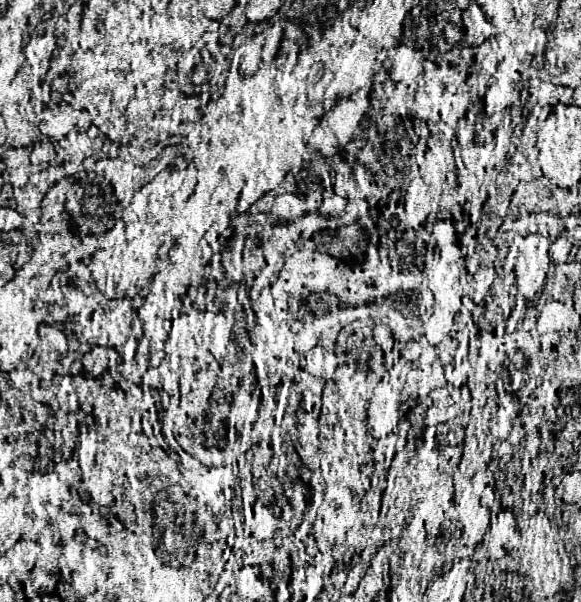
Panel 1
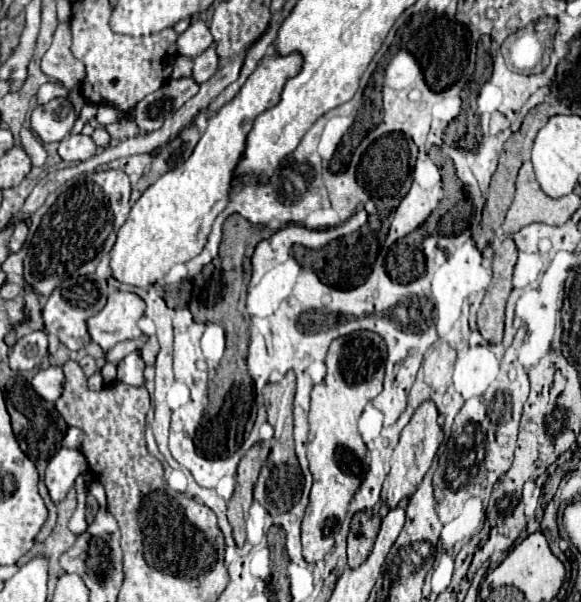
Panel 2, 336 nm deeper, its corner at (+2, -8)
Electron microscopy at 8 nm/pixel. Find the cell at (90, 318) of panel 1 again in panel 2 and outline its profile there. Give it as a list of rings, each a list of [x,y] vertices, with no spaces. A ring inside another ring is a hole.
[[[113,291],[107,305],[87,321],[89,335],[103,351],[109,351],[119,341],[141,337],[139,319],[145,313],[145,301],[135,293]]]

